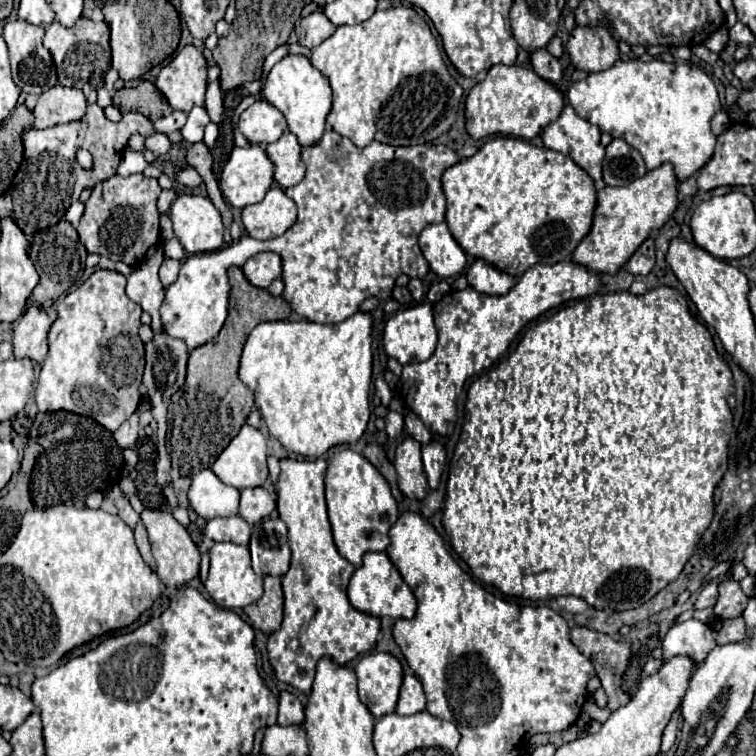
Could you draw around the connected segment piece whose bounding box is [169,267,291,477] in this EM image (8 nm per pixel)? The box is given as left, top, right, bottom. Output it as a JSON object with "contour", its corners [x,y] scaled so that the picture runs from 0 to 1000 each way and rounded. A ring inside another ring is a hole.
{"contour":[[[303,353],[300,358],[306,374],[306,390],[319,390],[319,401],[308,396],[303,403],[300,433],[290,438],[284,451],[261,459],[250,470],[247,501],[242,509],[245,533],[239,533],[237,546],[231,546],[226,567],[226,610],[229,623],[237,628],[255,631],[271,618],[279,618],[290,599],[303,589],[303,583],[316,573],[319,562],[327,557],[337,522],[316,501],[316,472],[327,451],[329,438],[348,425],[374,425],[385,417],[385,403],[374,393],[361,393],[353,382],[343,382],[327,372],[319,353]]]}

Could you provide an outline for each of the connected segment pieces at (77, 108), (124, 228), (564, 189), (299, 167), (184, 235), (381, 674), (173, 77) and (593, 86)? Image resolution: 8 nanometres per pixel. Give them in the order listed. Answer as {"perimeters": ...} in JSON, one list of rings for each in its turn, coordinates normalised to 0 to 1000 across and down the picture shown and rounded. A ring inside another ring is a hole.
{"perimeters":[[[[73,112],[65,120],[57,120],[49,142],[44,144],[46,152],[46,171],[70,168],[78,163],[104,160],[112,152],[115,131],[107,118]]],[[[152,229],[142,239],[134,239],[120,250],[120,261],[112,269],[112,279],[102,300],[107,321],[118,335],[142,337],[144,343],[163,345],[173,353],[189,348],[194,329],[210,321],[210,255],[213,247],[208,237],[192,234],[189,229],[171,234],[160,234]]],[[[647,184],[626,208],[610,210],[604,218],[594,221],[583,239],[591,261],[589,292],[602,319],[615,335],[642,343],[679,366],[689,366],[708,348],[731,351],[755,343],[758,332],[784,298],[784,279],[790,271],[784,237],[755,208],[731,197],[713,197],[692,184]]],[[[374,176],[364,189],[353,192],[353,205],[364,216],[364,239],[380,250],[401,239],[403,216],[398,210],[401,194],[388,176]]],[[[237,258],[224,276],[231,313],[247,335],[284,332],[295,324],[292,282],[276,261]]],[[[488,864],[470,882],[475,898],[475,925],[488,935],[496,951],[520,943],[528,909],[533,903],[533,882],[517,864]]],[[[245,60],[213,89],[205,112],[229,144],[250,149],[255,139],[269,139],[274,118],[274,81],[269,70],[255,60]]],[[[816,81],[808,91],[779,97],[774,107],[758,110],[750,123],[753,136],[761,147],[776,157],[779,163],[790,165],[795,176],[806,176],[808,181],[819,181],[840,194],[851,210],[856,224],[866,224],[874,216],[885,213],[893,221],[896,237],[906,239],[922,224],[927,224],[943,205],[946,197],[946,179],[940,176],[938,160],[940,155],[954,147],[951,126],[946,110],[938,104],[933,94],[911,83],[880,83],[880,81]]]]}

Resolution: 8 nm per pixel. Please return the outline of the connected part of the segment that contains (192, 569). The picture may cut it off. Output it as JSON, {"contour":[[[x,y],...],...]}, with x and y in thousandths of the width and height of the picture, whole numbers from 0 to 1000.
{"contour":[[[192,673],[187,679],[187,687],[194,697],[197,705],[197,718],[200,718],[200,731],[205,739],[205,753],[210,766],[221,776],[239,776],[250,771],[255,763],[263,758],[263,745],[266,745],[266,731],[261,721],[253,716],[247,700],[231,689],[231,684],[221,676],[208,676],[208,673]]]}

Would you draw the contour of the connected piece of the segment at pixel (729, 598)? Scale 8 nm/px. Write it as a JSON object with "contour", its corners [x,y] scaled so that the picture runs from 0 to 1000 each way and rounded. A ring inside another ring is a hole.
{"contour":[[[959,766],[951,771],[951,790],[943,803],[943,813],[938,816],[938,824],[943,819],[972,819],[983,811],[985,800],[988,800],[988,787],[984,786],[976,770]]]}

